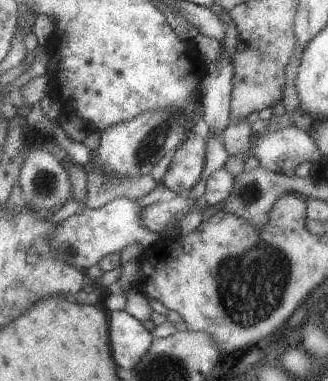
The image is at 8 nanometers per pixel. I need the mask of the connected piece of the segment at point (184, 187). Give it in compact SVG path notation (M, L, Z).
M194 132L182 140L173 153L168 170L162 176L162 184L176 195L185 196L201 178L206 140Z

